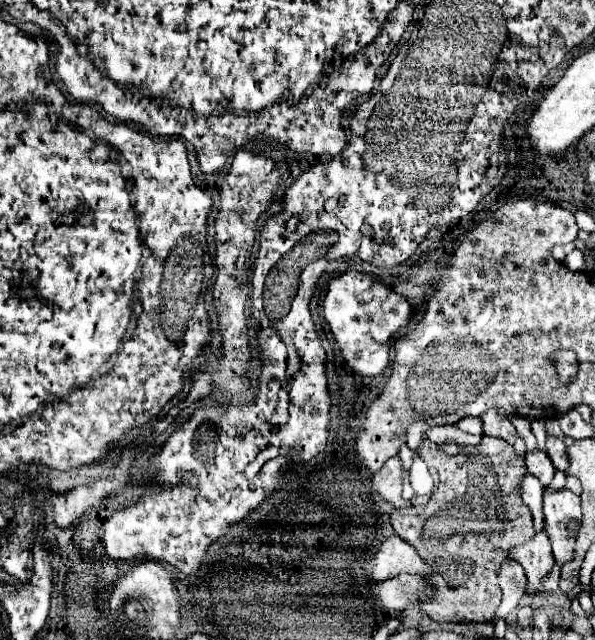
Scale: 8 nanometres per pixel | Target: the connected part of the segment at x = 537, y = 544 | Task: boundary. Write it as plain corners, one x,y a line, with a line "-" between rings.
545,526
527,542
523,542
519,546
511,546
507,550
507,556
517,560
525,568
525,574
529,580
529,586
527,586
529,594
537,594
541,590
541,578
555,564
553,552
551,552
551,542
545,532

